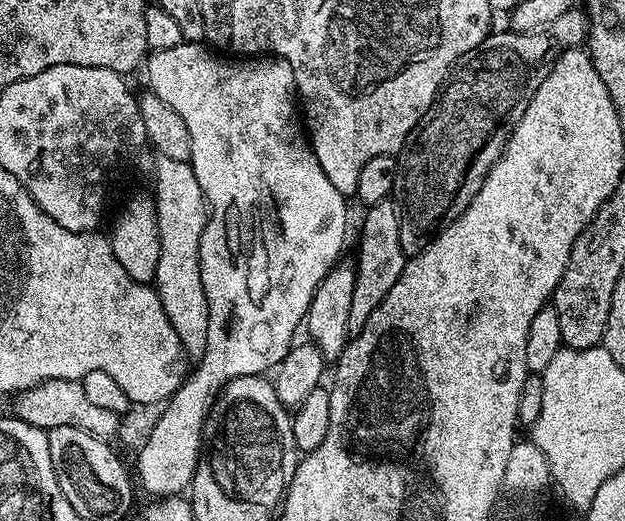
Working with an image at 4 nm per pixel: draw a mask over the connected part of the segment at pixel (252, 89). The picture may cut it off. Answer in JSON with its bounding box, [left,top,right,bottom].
[135,42,348,497]

